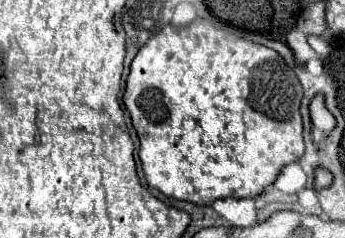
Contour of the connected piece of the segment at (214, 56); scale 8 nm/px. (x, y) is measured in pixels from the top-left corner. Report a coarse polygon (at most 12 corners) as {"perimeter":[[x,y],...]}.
{"perimeter":[[197,18],[139,48],[147,184],[209,206],[303,156],[295,72]]}

